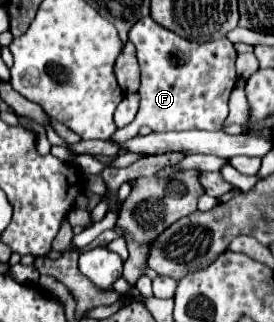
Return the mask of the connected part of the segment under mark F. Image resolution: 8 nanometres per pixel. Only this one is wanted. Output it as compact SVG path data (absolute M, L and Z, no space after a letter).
M143 17L131 27L129 41L137 47L141 67L139 111L131 125L119 129L111 141L127 141L137 135L139 127L147 125L153 131L219 131L229 115L229 95L235 87L235 47L223 37L219 43L193 43L181 39L169 29L157 25L151 17Z

